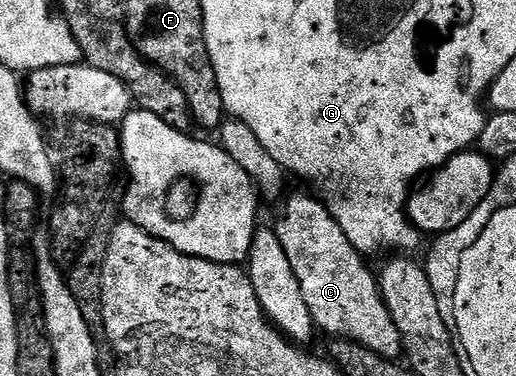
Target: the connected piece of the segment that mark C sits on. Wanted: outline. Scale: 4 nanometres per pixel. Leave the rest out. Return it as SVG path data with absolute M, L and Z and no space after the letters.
M294 194L281 203L282 215L272 229L288 256L288 264L292 264L296 280L300 280L300 292L308 312L312 312L315 327L321 333L323 330L334 334L330 336L360 344L382 358L397 359L402 354L402 337L378 291L375 273L366 267L367 259L344 236L344 228L336 224L326 205L306 194Z

